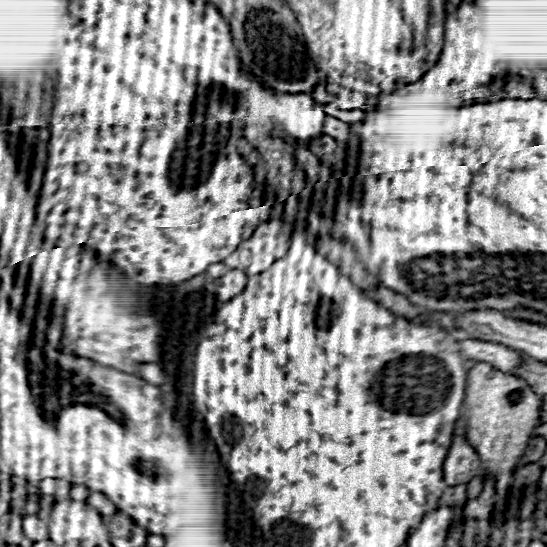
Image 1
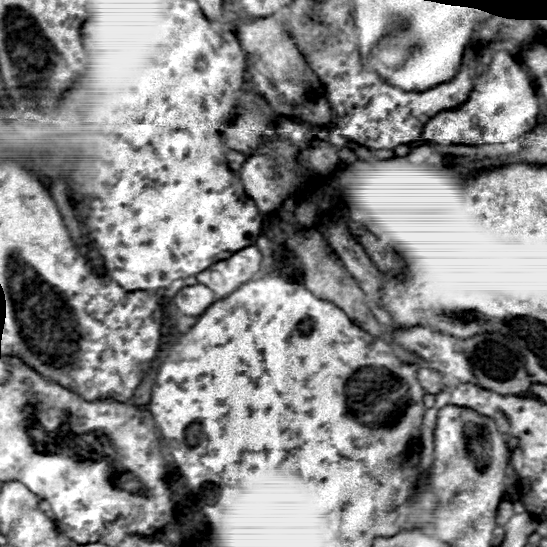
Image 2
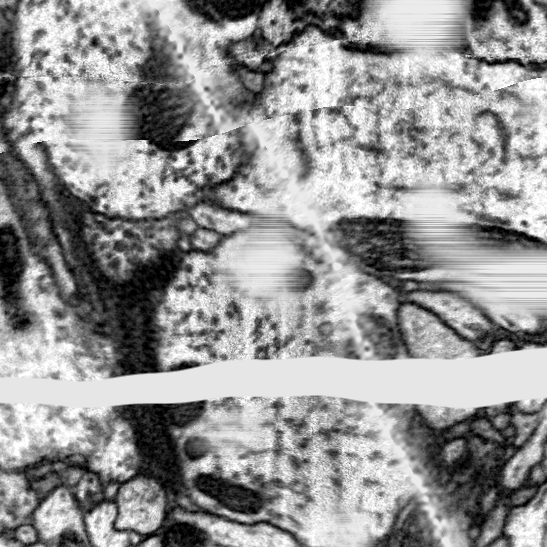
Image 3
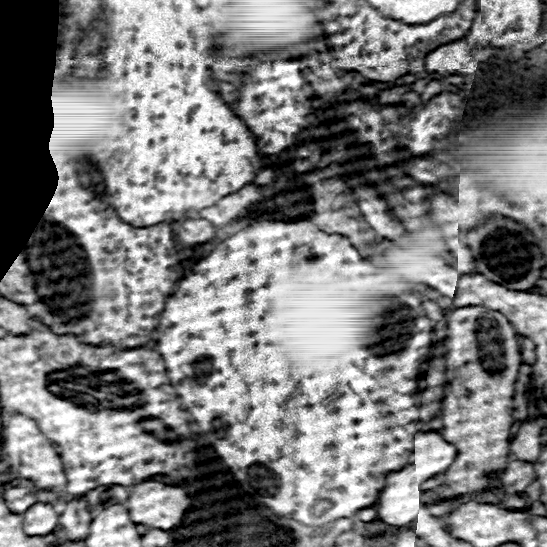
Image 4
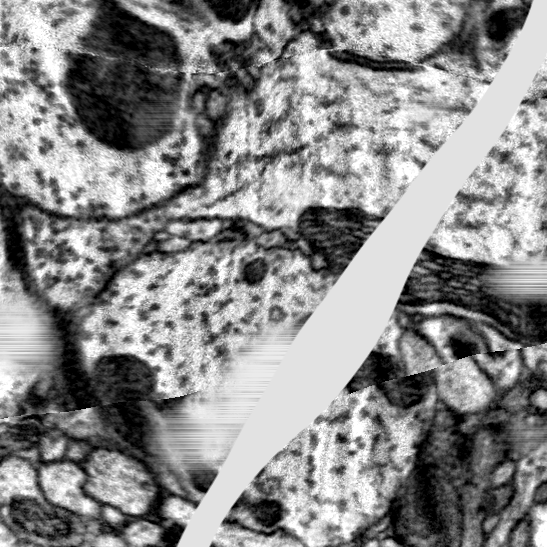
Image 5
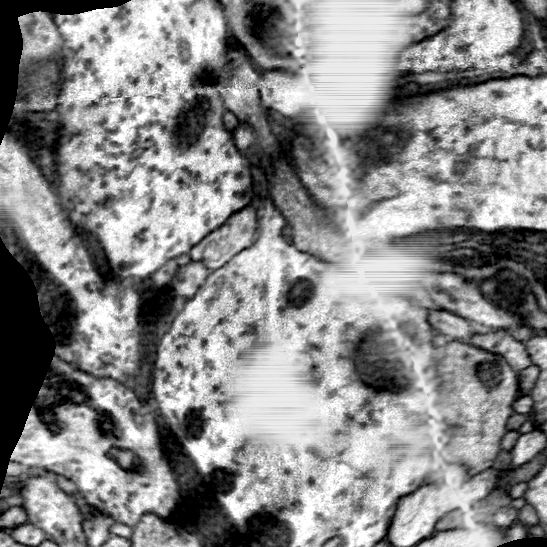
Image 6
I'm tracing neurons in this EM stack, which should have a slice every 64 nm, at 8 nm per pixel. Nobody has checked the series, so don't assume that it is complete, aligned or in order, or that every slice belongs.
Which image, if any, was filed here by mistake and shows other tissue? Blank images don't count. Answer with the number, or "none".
none

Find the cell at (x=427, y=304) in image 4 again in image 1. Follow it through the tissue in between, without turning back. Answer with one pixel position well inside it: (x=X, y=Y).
(x=505, y=360)

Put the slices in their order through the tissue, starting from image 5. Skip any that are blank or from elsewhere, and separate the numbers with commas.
5, 3, 1, 6, 2, 4

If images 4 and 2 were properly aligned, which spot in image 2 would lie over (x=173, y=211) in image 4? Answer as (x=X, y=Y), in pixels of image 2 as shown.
(x=167, y=274)

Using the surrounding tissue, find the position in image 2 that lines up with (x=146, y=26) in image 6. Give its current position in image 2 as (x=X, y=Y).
(x=165, y=57)

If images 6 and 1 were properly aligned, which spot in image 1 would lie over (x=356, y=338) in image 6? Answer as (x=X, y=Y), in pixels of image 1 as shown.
(x=371, y=366)

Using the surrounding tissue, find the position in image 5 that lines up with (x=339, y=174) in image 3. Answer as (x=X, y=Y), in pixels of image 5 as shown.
(x=306, y=174)

